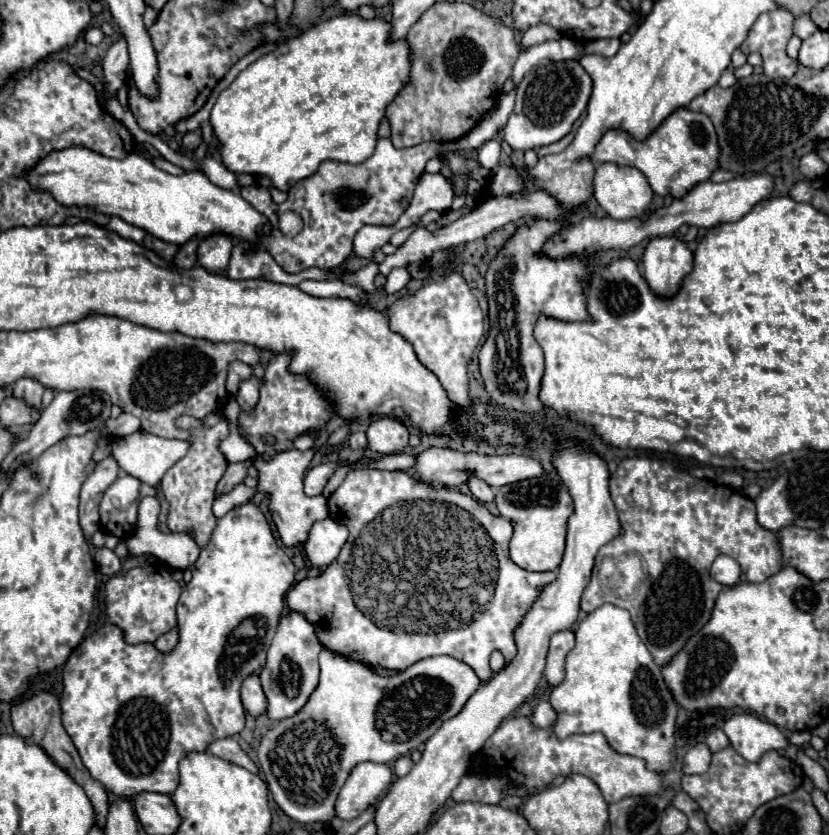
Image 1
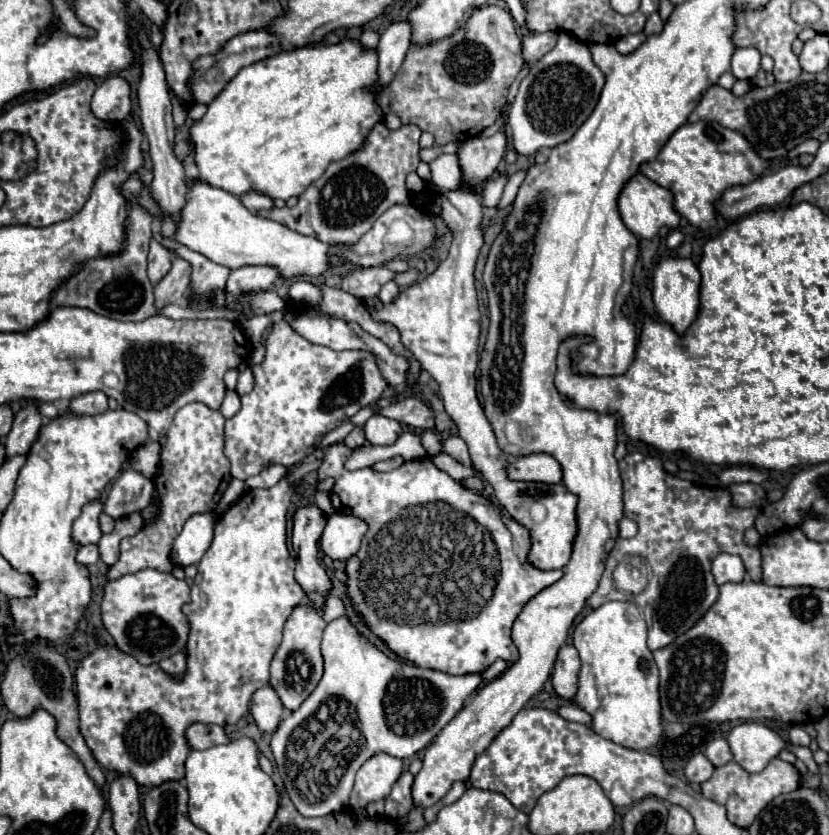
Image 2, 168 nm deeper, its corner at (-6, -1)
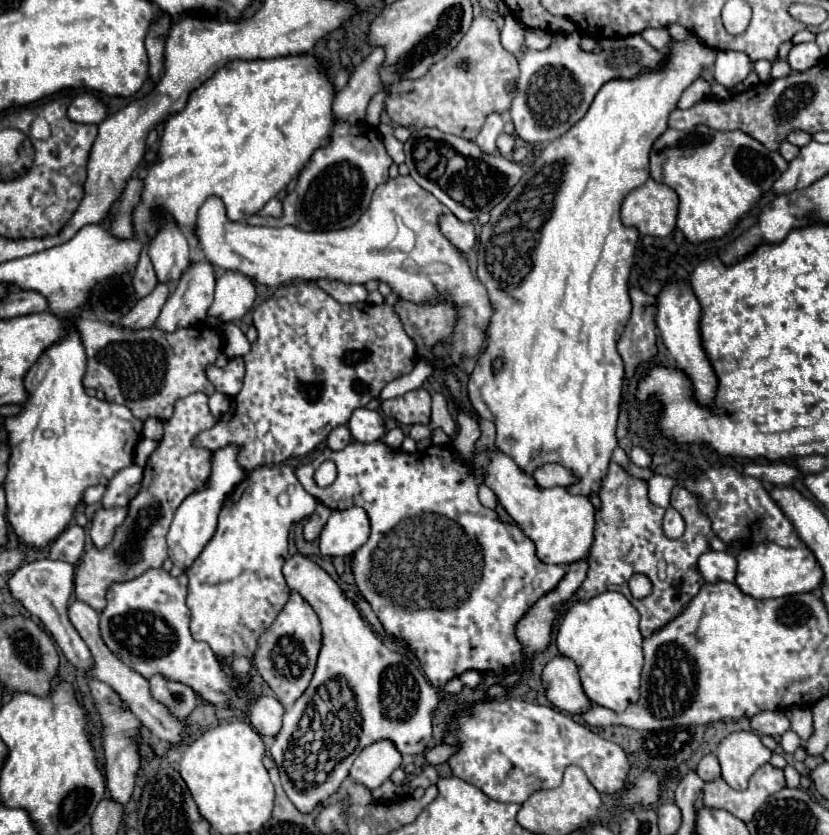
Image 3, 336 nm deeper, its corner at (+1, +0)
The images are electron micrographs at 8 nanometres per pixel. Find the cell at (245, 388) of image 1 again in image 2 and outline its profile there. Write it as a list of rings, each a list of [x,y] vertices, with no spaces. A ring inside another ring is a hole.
[[[246,368],[244,372],[240,372],[236,392],[242,396],[242,394],[248,394],[252,388],[254,388],[254,376],[252,376],[252,370],[250,370],[250,368]]]

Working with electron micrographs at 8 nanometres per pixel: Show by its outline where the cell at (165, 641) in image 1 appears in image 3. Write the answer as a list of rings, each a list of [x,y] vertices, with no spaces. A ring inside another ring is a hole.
[[[161,675],[151,677],[149,687],[151,687],[153,699],[163,703],[171,711],[171,715],[175,715],[181,721],[185,721],[191,715],[191,711],[199,705],[197,695],[191,687],[187,687],[183,683],[167,681]]]

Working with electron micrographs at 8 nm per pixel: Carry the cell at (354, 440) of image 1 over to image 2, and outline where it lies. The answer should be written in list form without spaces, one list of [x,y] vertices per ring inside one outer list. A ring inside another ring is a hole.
[[[356,426],[356,428],[344,438],[344,444],[346,444],[348,448],[352,448],[352,450],[356,450],[356,448],[360,448],[360,446],[366,446],[366,436],[364,436],[362,428]]]

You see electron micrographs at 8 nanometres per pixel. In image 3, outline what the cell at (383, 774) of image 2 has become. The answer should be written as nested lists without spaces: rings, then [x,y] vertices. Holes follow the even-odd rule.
[[[381,739],[359,753],[351,767],[351,777],[369,789],[377,789],[399,765],[401,753],[397,747],[389,739]]]

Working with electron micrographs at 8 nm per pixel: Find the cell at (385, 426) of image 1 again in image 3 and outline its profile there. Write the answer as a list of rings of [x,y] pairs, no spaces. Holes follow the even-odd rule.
[[[359,407],[353,411],[347,427],[349,427],[353,439],[359,443],[371,443],[385,435],[383,417],[377,411],[371,411],[365,407]]]

